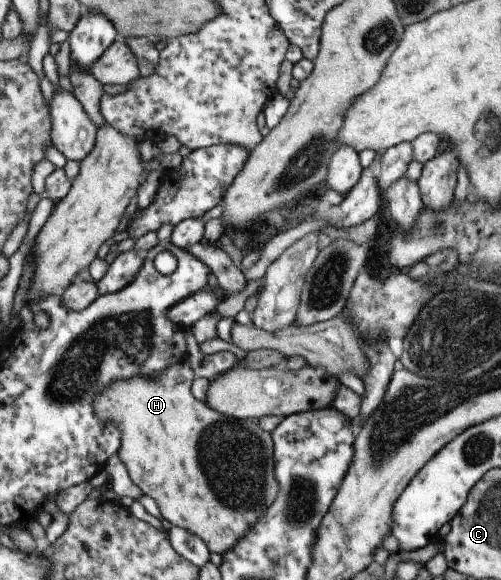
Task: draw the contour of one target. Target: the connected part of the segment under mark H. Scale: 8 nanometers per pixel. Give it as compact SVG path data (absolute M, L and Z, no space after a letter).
M187 360L177 361L170 364L162 370L156 377L148 377L147 375L135 375L128 379L115 379L94 396L92 402L93 414L105 425L113 425L120 432L119 448L115 454L119 460L125 465L131 482L139 488L139 490L152 498L157 505L161 518L170 522L173 527L181 527L182 529L192 532L195 536L201 537L204 540L208 552L216 552L222 555L228 548L233 546L233 543L247 535L247 529L258 516L261 516L267 506L275 498L275 493L278 491L277 481L274 479L272 468L274 465L271 460L271 436L269 432L261 430L257 423L251 419L237 420L230 416L222 415L209 408L203 401L198 401L190 391L190 384L193 382L193 371L189 367Z

